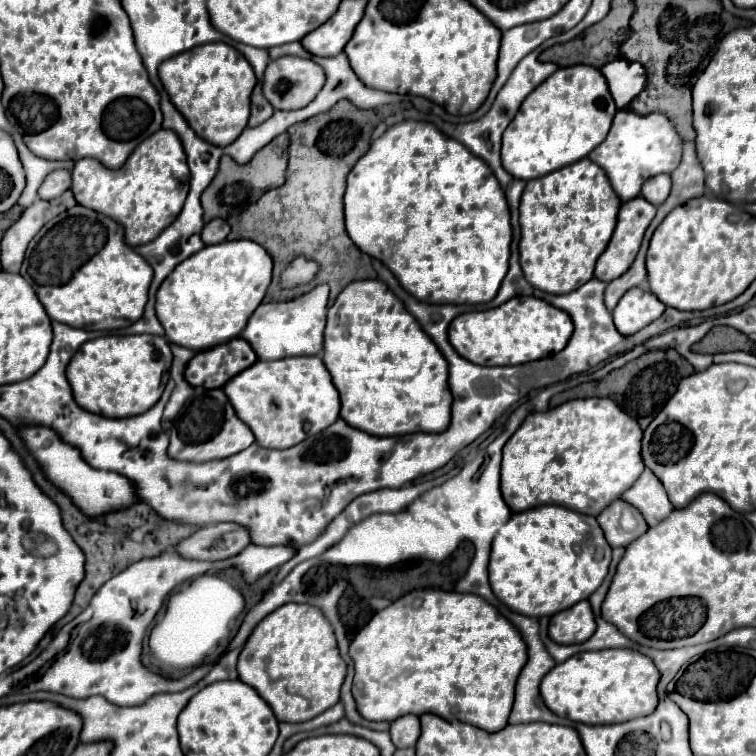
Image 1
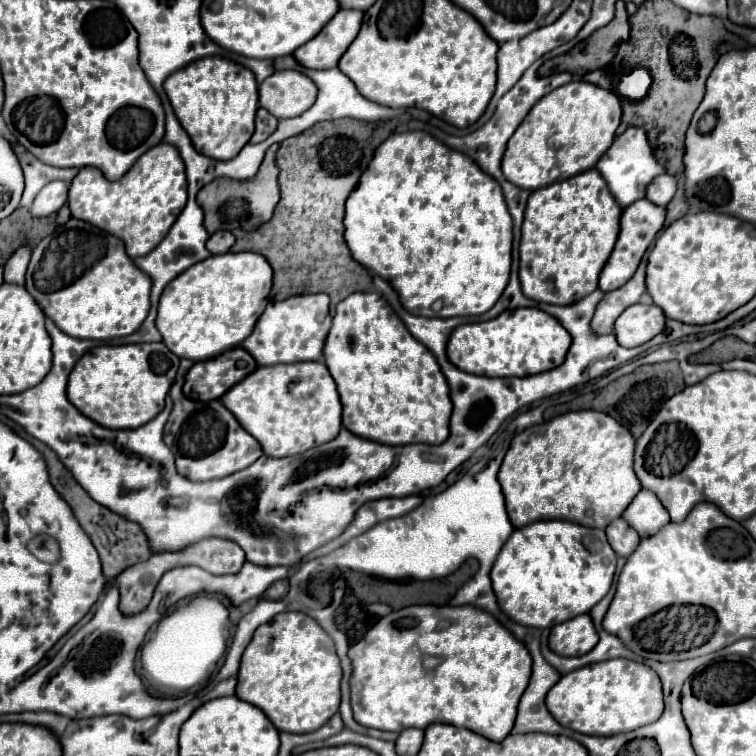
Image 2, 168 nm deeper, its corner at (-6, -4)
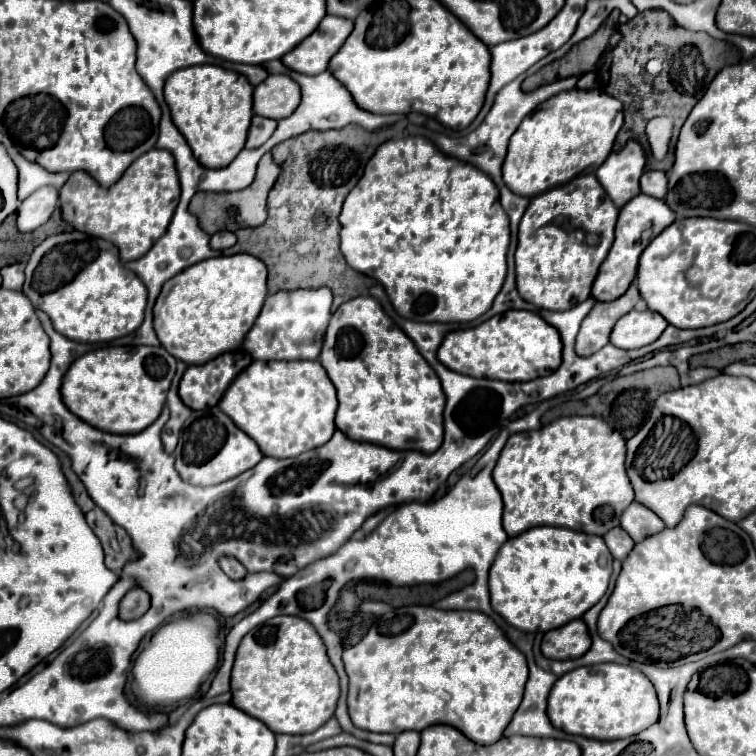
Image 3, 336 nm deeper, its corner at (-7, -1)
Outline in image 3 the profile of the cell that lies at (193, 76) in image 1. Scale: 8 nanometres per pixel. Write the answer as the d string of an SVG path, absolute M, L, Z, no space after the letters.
M193 65L187 69L179 69L179 73L173 73L165 81L165 101L171 109L173 123L187 139L195 159L205 167L211 167L211 169L225 167L245 147L249 123L253 117L253 85L249 83L249 79L245 79L245 75L223 69L219 65Z

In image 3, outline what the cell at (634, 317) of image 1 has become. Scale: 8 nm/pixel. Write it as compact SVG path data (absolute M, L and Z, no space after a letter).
M635 311L625 313L611 331L611 343L619 349L639 349L655 341L667 327L663 315L657 311Z

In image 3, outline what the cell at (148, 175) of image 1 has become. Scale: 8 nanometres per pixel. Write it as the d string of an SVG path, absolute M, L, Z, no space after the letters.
M151 149L125 171L113 187L101 187L89 173L75 171L59 191L63 219L93 237L105 237L119 247L123 263L143 257L167 229L179 203L179 175L175 159L165 149Z

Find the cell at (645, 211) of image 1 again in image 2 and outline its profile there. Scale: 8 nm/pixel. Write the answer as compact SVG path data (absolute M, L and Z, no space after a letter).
M642 198L642 200L636 200L634 204L630 204L624 212L622 212L622 218L620 218L620 236L618 236L618 242L612 250L612 256L608 258L604 270L600 272L600 284L598 288L602 292L612 292L620 286L624 286L636 272L646 248L654 242L654 238L658 236L658 232L662 230L664 226L664 218L666 218L666 208L662 206L656 206L656 204L650 204L650 200Z

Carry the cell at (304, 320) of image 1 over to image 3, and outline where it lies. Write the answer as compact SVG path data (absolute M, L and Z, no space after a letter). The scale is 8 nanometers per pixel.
M295 289L279 291L265 299L265 305L243 341L243 349L259 361L317 359L321 353L325 329L331 319L331 289Z

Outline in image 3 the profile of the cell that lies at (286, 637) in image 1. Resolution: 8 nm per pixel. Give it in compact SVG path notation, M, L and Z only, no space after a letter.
M279 615L249 631L235 657L231 675L233 705L261 719L273 733L313 733L335 713L339 677L315 627L301 617Z

